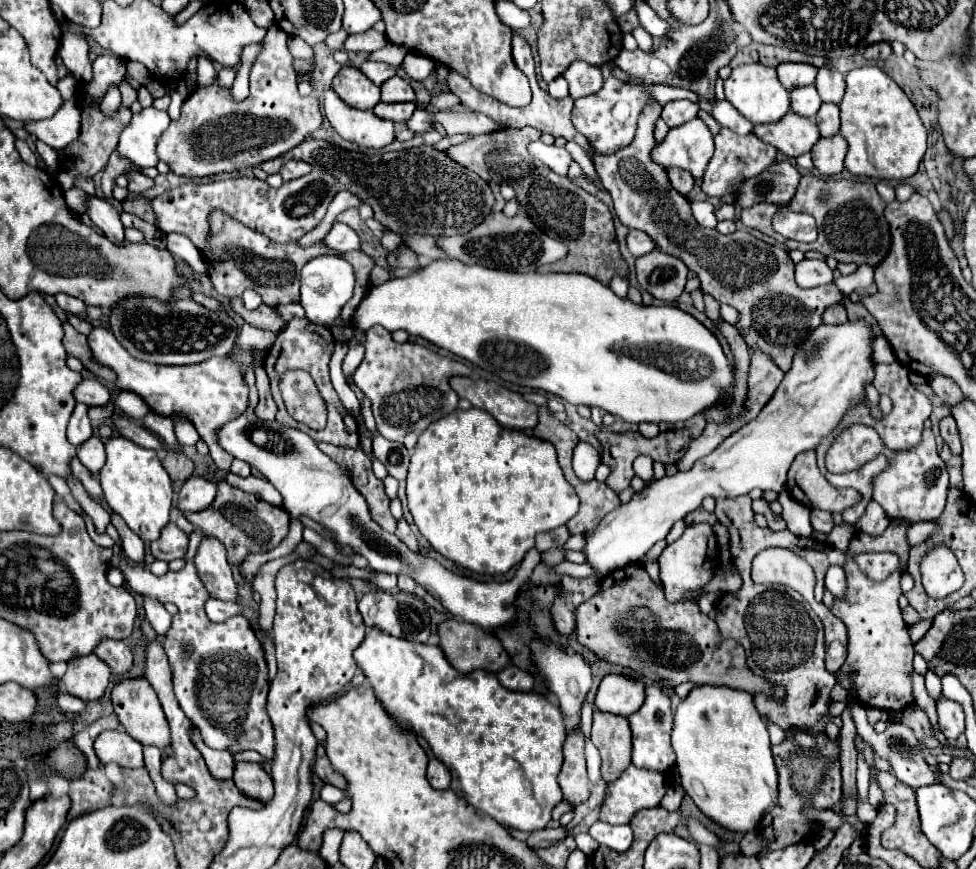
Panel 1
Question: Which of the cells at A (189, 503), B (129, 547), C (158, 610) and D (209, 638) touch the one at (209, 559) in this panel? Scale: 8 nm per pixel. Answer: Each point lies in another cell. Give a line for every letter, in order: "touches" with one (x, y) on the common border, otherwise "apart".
A: apart
B: apart
C: apart
D: touches (201, 578)

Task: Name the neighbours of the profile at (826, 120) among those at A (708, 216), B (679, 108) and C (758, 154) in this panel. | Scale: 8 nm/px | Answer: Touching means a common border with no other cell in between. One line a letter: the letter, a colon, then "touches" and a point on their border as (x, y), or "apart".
A: apart
B: apart
C: apart

